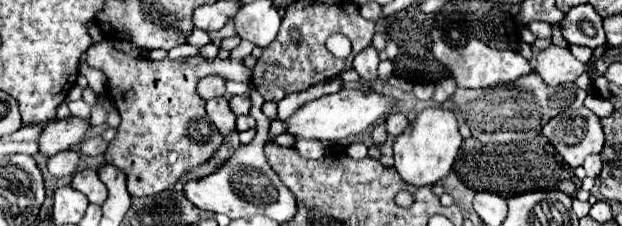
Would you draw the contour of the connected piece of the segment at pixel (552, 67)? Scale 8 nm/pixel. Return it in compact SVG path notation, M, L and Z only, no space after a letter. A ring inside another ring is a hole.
M550 45L540 51L536 57L536 73L544 79L546 85L564 85L574 83L582 73L586 73L586 65L580 63L568 47Z

